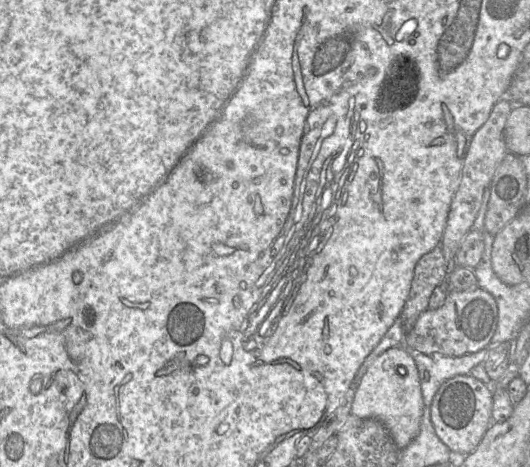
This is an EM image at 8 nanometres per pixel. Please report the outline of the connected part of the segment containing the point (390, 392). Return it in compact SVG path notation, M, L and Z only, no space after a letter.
M389 348L372 362L355 391L351 414L380 420L399 450L407 447L419 434L423 415L421 385L416 364L404 348Z

